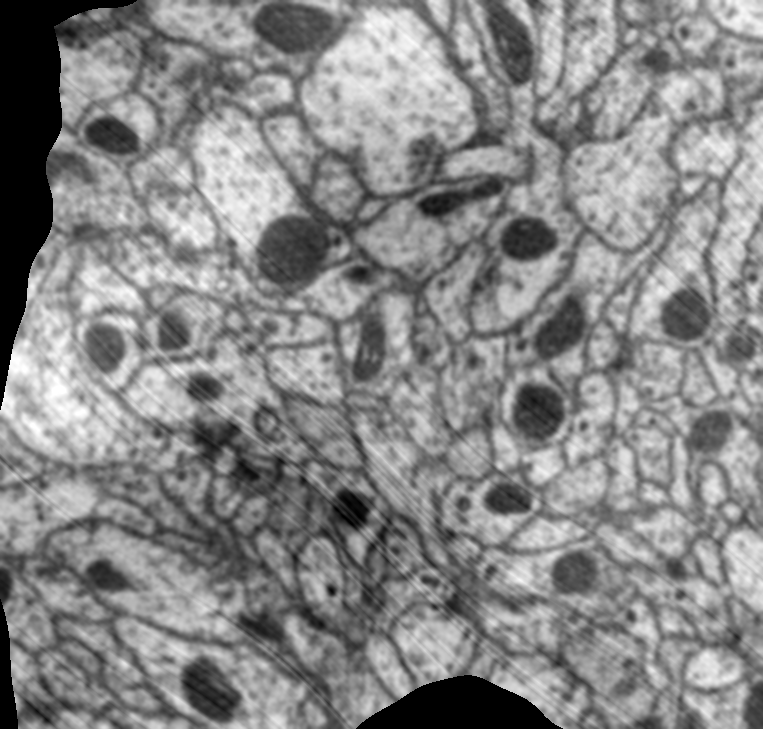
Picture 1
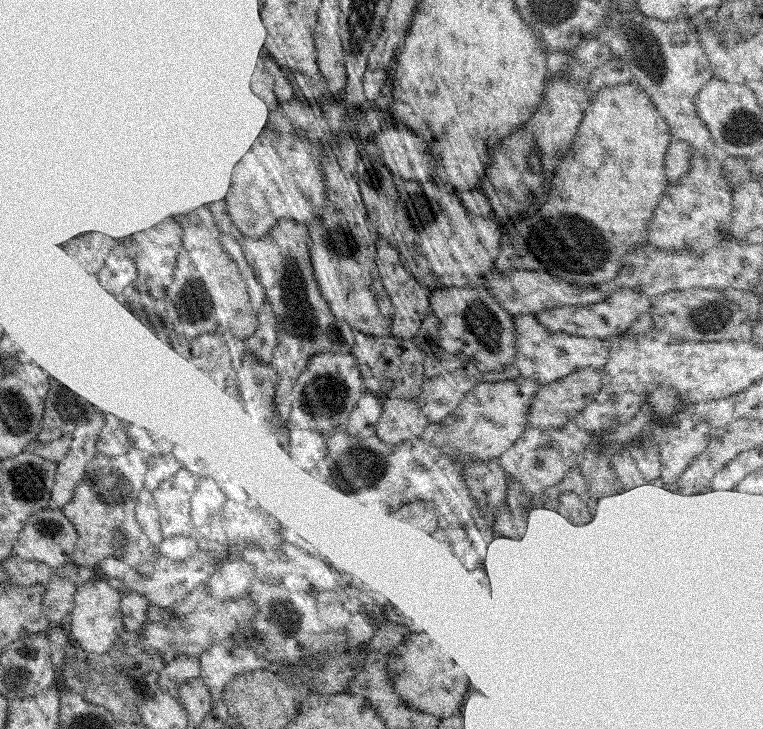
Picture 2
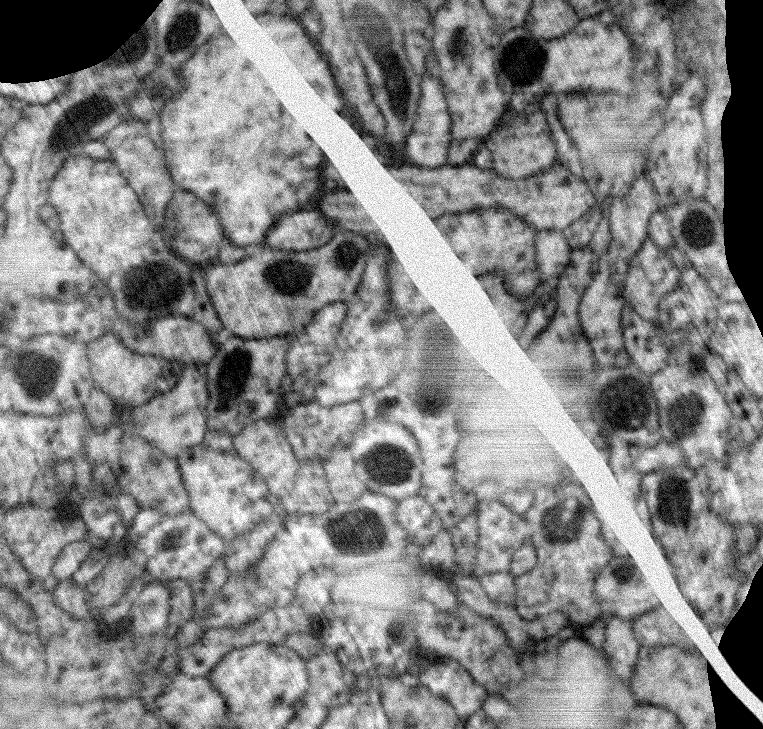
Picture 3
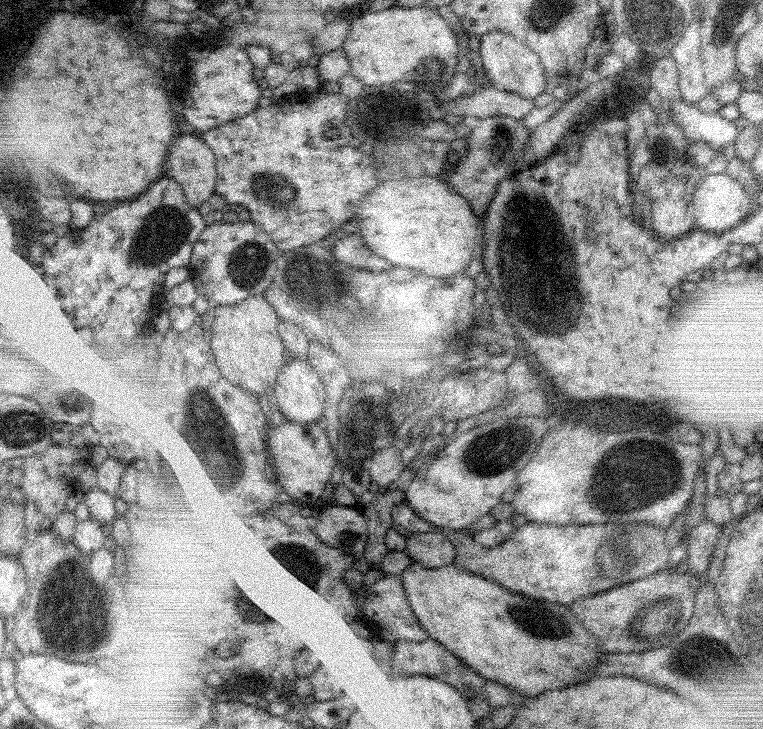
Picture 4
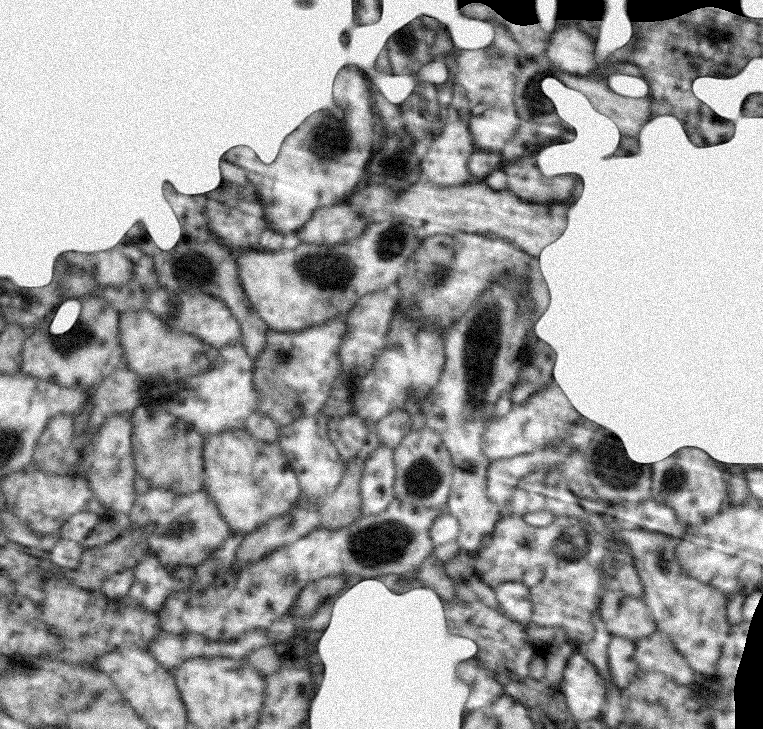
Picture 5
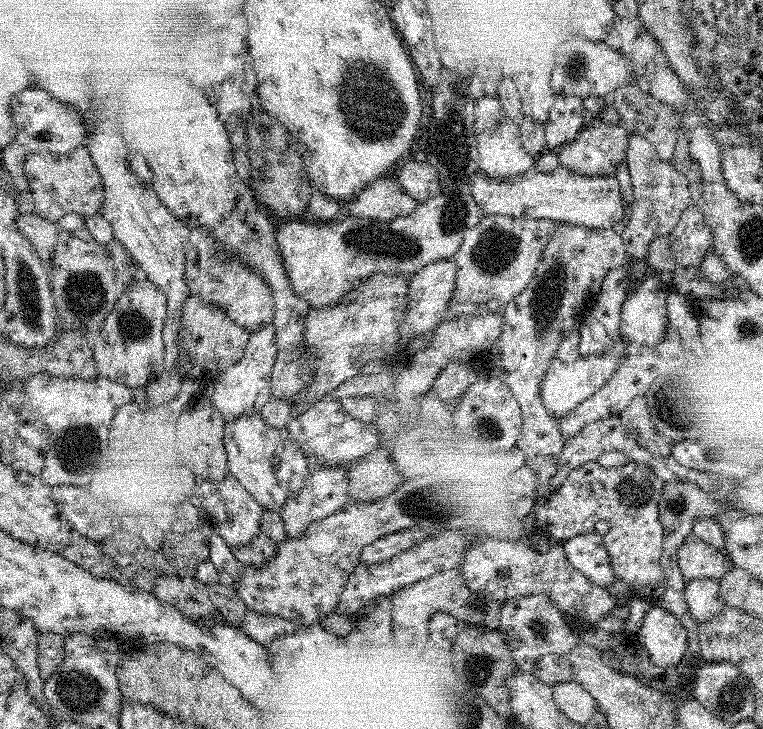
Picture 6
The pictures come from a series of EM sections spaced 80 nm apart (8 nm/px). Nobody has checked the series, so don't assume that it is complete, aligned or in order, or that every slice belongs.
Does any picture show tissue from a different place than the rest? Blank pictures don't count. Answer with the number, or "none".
4

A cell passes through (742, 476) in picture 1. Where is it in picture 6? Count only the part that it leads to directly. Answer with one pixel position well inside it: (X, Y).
(626, 496)

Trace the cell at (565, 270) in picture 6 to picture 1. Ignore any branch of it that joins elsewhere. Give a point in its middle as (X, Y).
(558, 333)

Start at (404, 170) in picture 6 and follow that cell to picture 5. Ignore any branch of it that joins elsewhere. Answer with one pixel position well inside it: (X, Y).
(555, 231)

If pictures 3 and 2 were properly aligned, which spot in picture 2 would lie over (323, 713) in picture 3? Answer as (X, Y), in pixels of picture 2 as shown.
(381, 701)

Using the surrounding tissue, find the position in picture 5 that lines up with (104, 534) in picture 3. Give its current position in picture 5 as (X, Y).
(108, 508)

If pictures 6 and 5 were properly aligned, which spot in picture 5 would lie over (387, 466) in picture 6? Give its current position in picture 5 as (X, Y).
(354, 497)

